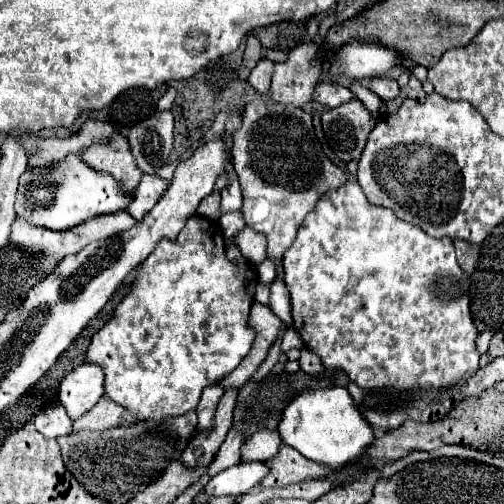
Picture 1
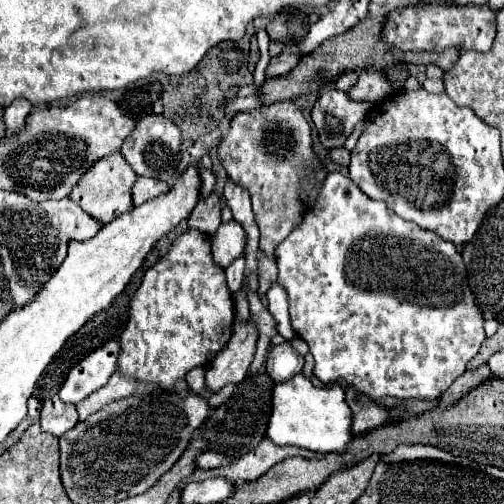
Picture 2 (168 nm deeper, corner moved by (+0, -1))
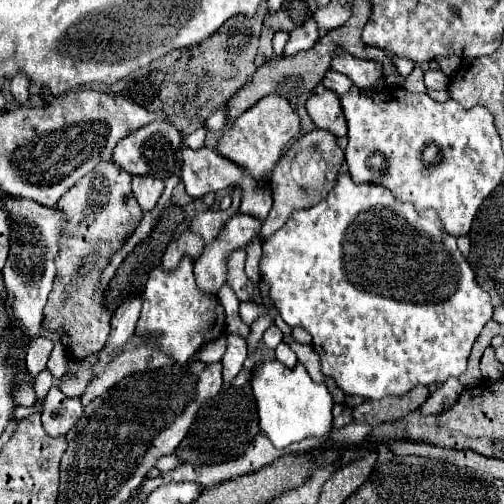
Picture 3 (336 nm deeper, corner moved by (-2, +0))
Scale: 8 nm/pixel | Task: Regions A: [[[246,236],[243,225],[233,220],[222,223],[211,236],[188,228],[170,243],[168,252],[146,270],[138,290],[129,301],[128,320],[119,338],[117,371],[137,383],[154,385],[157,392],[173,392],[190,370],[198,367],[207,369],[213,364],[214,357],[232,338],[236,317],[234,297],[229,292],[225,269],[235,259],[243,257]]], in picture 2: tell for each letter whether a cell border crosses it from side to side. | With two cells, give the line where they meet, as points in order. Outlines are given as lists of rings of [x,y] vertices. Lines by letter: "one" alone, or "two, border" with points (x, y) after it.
A: two, border (209, 236), (212, 258), (224, 270)

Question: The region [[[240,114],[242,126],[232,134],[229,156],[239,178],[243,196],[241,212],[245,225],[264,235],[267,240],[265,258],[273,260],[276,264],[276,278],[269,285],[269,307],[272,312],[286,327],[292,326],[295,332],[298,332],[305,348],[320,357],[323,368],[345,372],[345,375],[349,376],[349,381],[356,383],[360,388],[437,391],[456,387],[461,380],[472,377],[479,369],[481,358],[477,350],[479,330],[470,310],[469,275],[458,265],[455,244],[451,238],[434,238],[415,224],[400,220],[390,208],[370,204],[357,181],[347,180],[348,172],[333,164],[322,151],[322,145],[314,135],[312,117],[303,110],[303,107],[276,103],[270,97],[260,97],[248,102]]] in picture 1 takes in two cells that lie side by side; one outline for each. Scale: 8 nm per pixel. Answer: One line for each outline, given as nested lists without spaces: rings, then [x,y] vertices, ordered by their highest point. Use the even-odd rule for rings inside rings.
[[[260,97],[248,102],[240,114],[242,126],[232,134],[229,156],[242,191],[241,212],[245,225],[267,240],[265,258],[276,264],[276,278],[269,285],[269,307],[286,327],[291,327],[291,300],[283,279],[284,253],[292,246],[306,215],[326,191],[347,182],[348,172],[333,164],[322,151],[314,135],[312,117],[303,107]]]
[[[347,180],[339,188],[326,191],[318,200],[314,210],[306,215],[292,246],[284,253],[283,279],[291,300],[292,327],[300,335],[305,348],[320,357],[323,368],[345,372],[345,375],[349,376],[349,381],[356,383],[360,388],[437,391],[437,389],[456,387],[461,380],[472,377],[479,369],[481,358],[477,350],[479,330],[470,310],[469,275],[458,265],[454,242],[451,238],[434,238],[426,234],[415,224],[400,220],[390,208],[370,204],[357,181]]]

